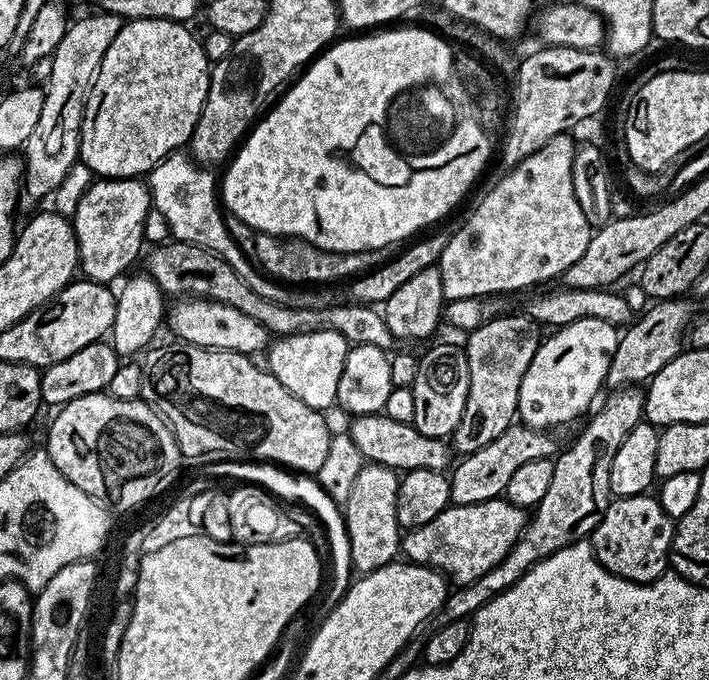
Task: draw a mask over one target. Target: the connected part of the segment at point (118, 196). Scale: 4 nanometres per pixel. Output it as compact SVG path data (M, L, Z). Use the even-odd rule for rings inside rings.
M100 178L88 188L78 202L74 217L80 263L87 279L111 285L112 280L119 281L129 271L127 268L140 256L140 247L145 247L144 223L151 208L152 195L140 178Z

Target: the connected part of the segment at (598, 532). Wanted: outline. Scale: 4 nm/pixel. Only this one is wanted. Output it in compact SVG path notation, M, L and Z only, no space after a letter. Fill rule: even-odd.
M652 494L622 496L609 503L606 514L590 535L592 553L610 574L648 584L664 575L670 564L674 520L662 510L659 499Z

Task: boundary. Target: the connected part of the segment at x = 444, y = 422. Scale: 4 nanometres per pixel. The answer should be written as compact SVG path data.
M436 344L420 356L418 378L412 383L414 394L414 418L412 425L430 438L444 440L462 422L462 410L466 410L466 398L470 390L468 353L456 344Z

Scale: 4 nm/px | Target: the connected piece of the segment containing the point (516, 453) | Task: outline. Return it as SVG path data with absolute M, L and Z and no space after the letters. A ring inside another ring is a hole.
M514 422L506 430L502 430L502 434L498 434L498 438L494 438L494 442L486 442L486 446L482 446L482 450L474 450L473 452L467 453L461 459L464 461L460 465L457 463L450 472L452 504L477 504L478 502L486 502L487 500L503 497L504 491L506 490L506 482L510 482L512 475L523 464L526 462L538 462L538 458L552 460L557 455L558 447L556 448L556 440L552 436L555 435L551 431L530 428L523 422Z

